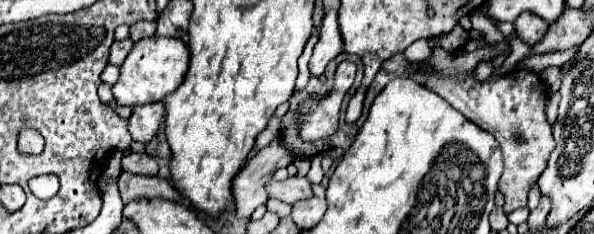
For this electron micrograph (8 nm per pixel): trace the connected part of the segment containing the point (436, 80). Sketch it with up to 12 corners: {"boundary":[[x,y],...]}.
{"boundary":[[527,69],[483,83],[423,73],[501,147],[503,211],[555,149],[549,89]]}

